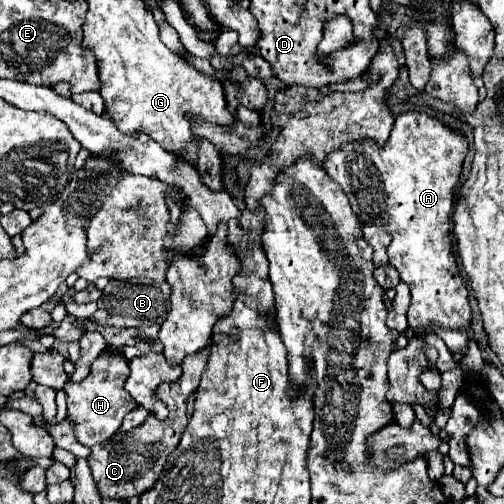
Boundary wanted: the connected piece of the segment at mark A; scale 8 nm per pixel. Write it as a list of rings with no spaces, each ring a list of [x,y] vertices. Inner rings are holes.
[[[406,111],[406,113],[400,113],[396,117],[396,123],[392,127],[392,133],[390,133],[390,139],[384,143],[384,145],[378,145],[376,141],[372,139],[360,139],[360,141],[352,141],[352,143],[346,143],[344,147],[340,149],[334,149],[332,153],[328,153],[324,157],[324,169],[326,173],[344,189],[344,193],[348,195],[350,199],[350,205],[352,205],[352,211],[360,217],[360,221],[364,223],[374,223],[374,225],[382,225],[384,231],[388,231],[392,235],[392,243],[388,247],[388,257],[390,257],[390,263],[398,269],[402,281],[410,287],[410,293],[412,293],[412,305],[408,309],[408,323],[410,327],[420,333],[422,329],[430,331],[430,325],[432,323],[438,323],[440,327],[444,329],[466,329],[470,325],[470,319],[472,319],[472,313],[470,313],[470,303],[468,303],[468,289],[462,281],[462,275],[460,275],[460,269],[458,269],[458,263],[456,263],[456,257],[454,257],[454,251],[452,251],[452,213],[454,213],[454,189],[456,185],[460,183],[460,175],[462,175],[462,163],[464,163],[464,157],[466,157],[466,151],[468,151],[468,141],[466,137],[460,133],[460,131],[454,131],[450,127],[446,127],[440,119],[428,115],[426,111]]]

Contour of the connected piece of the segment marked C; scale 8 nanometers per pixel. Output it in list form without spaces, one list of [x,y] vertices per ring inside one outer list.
[[[208,347],[202,349],[200,353],[196,353],[196,357],[188,357],[188,361],[184,361],[180,381],[176,381],[174,385],[162,385],[158,389],[160,399],[168,405],[168,411],[170,411],[166,421],[156,421],[156,417],[148,415],[146,421],[142,425],[138,425],[136,429],[132,429],[128,433],[120,431],[106,443],[92,447],[88,461],[90,461],[92,473],[94,473],[94,483],[104,497],[128,501],[128,499],[140,497],[142,493],[152,489],[152,485],[156,483],[156,477],[160,477],[160,473],[166,465],[168,455],[176,449],[176,445],[180,443],[180,437],[188,425],[186,399],[192,391],[196,391],[196,387],[200,383],[200,373],[204,373],[204,363],[208,363]]]

